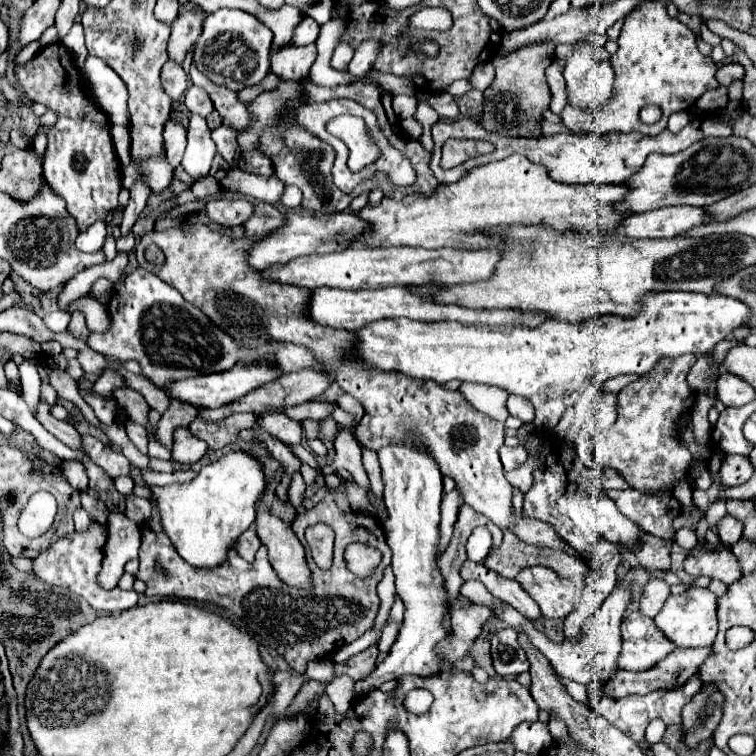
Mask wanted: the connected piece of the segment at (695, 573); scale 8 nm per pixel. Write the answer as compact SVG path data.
M714 551L698 553L684 561L684 571L692 577L712 577L722 583L732 583L742 573L742 567L732 551Z

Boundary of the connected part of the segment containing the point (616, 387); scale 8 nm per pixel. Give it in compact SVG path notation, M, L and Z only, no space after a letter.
M635 374L619 375L612 379L607 380L610 381L610 389L604 389L604 384L602 386L602 389L606 392L618 393L626 385L628 385L631 382L634 382L634 379L638 379L638 377L640 377L640 375Z

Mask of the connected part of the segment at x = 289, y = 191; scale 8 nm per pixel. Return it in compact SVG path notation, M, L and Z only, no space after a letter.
M288 185L280 201L282 201L284 207L288 207L288 209L296 209L296 207L300 205L300 201L302 201L302 191L300 191L298 187L290 187L290 185Z

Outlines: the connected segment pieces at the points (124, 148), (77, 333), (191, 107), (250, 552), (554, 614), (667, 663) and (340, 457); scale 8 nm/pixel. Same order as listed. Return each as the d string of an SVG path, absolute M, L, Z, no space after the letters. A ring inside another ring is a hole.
M114 125L112 127L112 141L114 141L114 149L116 149L116 155L120 159L120 165L126 167L131 162L131 135L130 131L122 125Z
M74 315L74 321L70 321L70 331L74 337L86 341L86 335L90 333L88 327L86 327L86 321L82 319L82 315Z
M190 87L186 93L184 93L184 97L186 97L186 107L188 107L188 111L190 113L196 113L196 115L200 115L200 117L206 117L206 115L210 115L212 111L214 111L214 105L212 105L212 101L210 101L210 97L206 95L206 91L202 91L200 87Z
M254 526L247 529L234 543L234 549L238 551L238 555L242 555L246 561L252 561L258 547L260 547L260 539L258 538Z
M524 567L516 581L540 605L542 615L548 619L564 619L574 609L578 591L572 581L562 579L550 567ZM564 615L564 617L562 617Z
M674 649L668 657L658 661L648 671L616 671L610 683L604 685L606 695L612 699L620 699L634 693L650 693L654 689L674 689L682 687L692 673L698 669L698 663L702 663L708 657L710 649Z
M350 429L340 431L334 445L336 445L336 459L332 463L334 471L346 469L354 477L354 483L368 489L368 475L362 467L362 447L352 435L352 431Z

